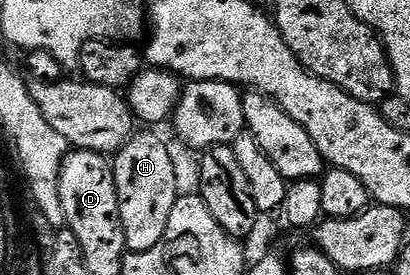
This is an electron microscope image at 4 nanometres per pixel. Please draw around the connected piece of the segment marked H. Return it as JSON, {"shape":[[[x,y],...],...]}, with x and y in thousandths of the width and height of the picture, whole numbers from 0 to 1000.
{"shape":[[[366,469],[320,491],[273,578],[283,658],[283,702],[293,731],[293,789],[307,836],[307,895],[320,916],[371,905],[400,862],[410,789],[420,789],[420,745],[429,745],[437,702],[429,680],[429,622],[410,556]]]}

